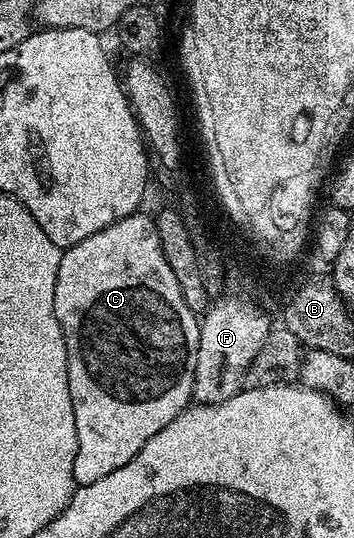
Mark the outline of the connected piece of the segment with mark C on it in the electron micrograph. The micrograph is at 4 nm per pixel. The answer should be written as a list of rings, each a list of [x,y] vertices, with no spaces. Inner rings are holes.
[[[139,210],[139,211],[136,211],[136,212],[133,212],[133,213],[132,213],[132,214],[131,214],[131,216],[125,216],[125,217],[124,217],[124,218],[120,218],[120,219],[119,219],[119,220],[113,220],[113,221],[112,221],[112,223],[111,223],[111,224],[109,224],[109,225],[108,225],[108,226],[104,226],[104,230],[100,230],[100,231],[99,231],[99,232],[97,232],[97,233],[96,233],[96,234],[92,234],[92,238],[84,238],[84,242],[76,242],[76,243],[75,243],[75,244],[74,244],[74,245],[72,245],[72,246],[71,246],[71,247],[70,247],[70,248],[68,248],[68,249],[65,249],[65,251],[63,251],[63,253],[62,253],[62,257],[61,257],[61,258],[60,258],[60,270],[59,270],[59,271],[58,271],[58,273],[57,273],[57,274],[56,274],[56,286],[55,286],[55,287],[54,287],[54,309],[55,309],[55,310],[56,310],[56,318],[57,318],[57,319],[58,319],[58,321],[59,321],[59,322],[60,322],[60,326],[61,326],[61,327],[62,327],[62,333],[63,333],[63,334],[64,334],[64,342],[65,342],[65,343],[66,343],[66,361],[67,361],[67,362],[68,362],[68,394],[69,394],[69,395],[70,395],[70,397],[71,397],[71,398],[72,398],[72,414],[73,414],[73,415],[74,415],[74,417],[75,417],[75,418],[76,418],[76,442],[77,442],[77,443],[78,443],[78,453],[77,453],[77,454],[76,454],[76,462],[75,462],[75,463],[74,463],[74,483],[75,483],[75,485],[78,485],[78,486],[81,486],[81,485],[83,485],[83,484],[91,484],[91,483],[92,483],[92,482],[97,482],[97,480],[99,480],[99,479],[100,479],[100,478],[105,478],[105,477],[106,477],[106,475],[108,475],[108,474],[112,474],[112,470],[120,470],[120,466],[124,466],[124,462],[132,462],[132,458],[136,458],[136,454],[140,454],[140,450],[141,450],[141,449],[142,449],[142,447],[143,447],[143,446],[144,446],[144,442],[148,442],[148,438],[152,438],[152,434],[160,434],[160,430],[164,430],[164,426],[168,426],[168,422],[172,422],[172,418],[176,418],[176,417],[177,417],[177,416],[179,416],[179,414],[181,414],[181,412],[183,412],[183,410],[185,410],[185,408],[186,408],[186,407],[188,407],[188,405],[189,405],[189,404],[190,404],[190,403],[191,403],[191,400],[192,400],[192,397],[193,397],[193,384],[194,384],[194,375],[195,375],[195,374],[196,374],[196,360],[197,360],[197,346],[199,346],[199,345],[200,345],[200,330],[199,330],[199,329],[198,329],[198,325],[199,325],[199,323],[200,323],[200,320],[199,320],[199,317],[198,317],[198,316],[197,316],[197,315],[196,315],[196,313],[194,313],[194,311],[193,311],[193,310],[192,310],[192,309],[191,309],[191,308],[190,308],[190,307],[189,307],[189,306],[188,306],[188,302],[184,302],[184,294],[183,294],[183,293],[182,293],[182,291],[181,291],[181,290],[180,290],[180,282],[176,282],[176,274],[172,274],[172,266],[168,266],[168,258],[164,258],[164,250],[163,250],[163,249],[162,249],[162,246],[161,246],[161,244],[160,244],[160,234],[156,234],[156,226],[155,226],[155,225],[154,225],[154,216],[153,216],[153,215],[150,215],[150,214],[148,214],[148,216],[145,216],[145,214],[144,214],[144,213],[145,213],[145,211],[142,211],[142,210]]]

